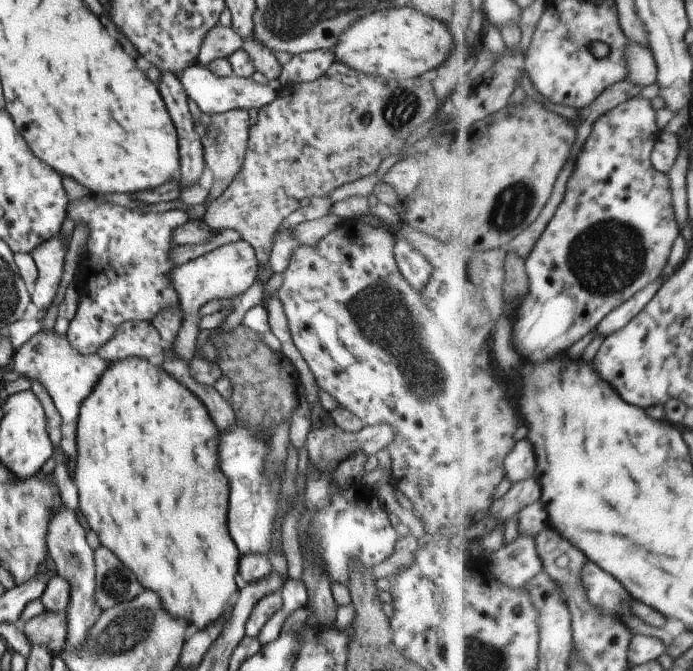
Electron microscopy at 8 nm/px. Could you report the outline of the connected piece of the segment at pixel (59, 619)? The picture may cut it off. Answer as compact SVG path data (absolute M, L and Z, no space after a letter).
M44 611L40 616L31 618L20 628L30 646L42 646L53 655L57 655L65 646L68 636L68 623L65 613L54 614Z

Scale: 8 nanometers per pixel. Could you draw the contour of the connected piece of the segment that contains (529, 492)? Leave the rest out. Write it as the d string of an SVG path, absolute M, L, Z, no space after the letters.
M536 478L518 482L511 487L504 497L494 501L492 518L508 521L518 517L524 507L538 502L540 498L542 498L542 486Z

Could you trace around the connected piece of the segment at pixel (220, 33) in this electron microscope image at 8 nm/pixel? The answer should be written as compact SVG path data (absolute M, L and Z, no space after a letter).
M218 24L210 28L210 32L206 32L197 56L197 63L208 68L212 60L229 59L236 50L242 48L242 44L244 44L243 39L232 27Z

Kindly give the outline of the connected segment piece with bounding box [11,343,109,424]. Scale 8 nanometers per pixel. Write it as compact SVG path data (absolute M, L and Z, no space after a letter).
M24 343L15 350L11 368L18 372L19 377L28 378L31 382L40 382L42 388L46 388L50 400L58 410L62 423L77 422L82 402L92 394L98 378L102 376L109 362L102 360L98 354L82 356L78 358L46 358L46 356L33 356L28 354L28 344Z

